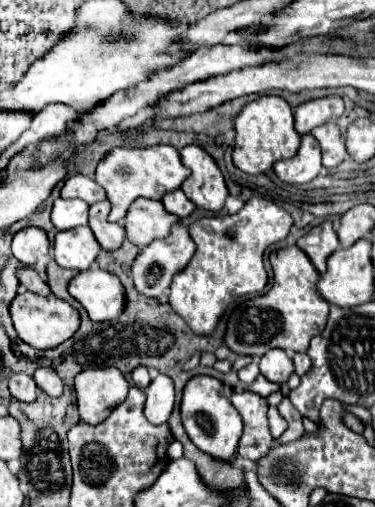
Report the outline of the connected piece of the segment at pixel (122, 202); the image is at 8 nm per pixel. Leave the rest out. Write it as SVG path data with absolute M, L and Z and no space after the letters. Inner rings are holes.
M149 146L149 148L111 148L101 162L97 164L97 184L101 184L107 192L107 198L111 200L111 214L109 214L109 222L121 222L127 214L127 208L137 200L137 198L153 198L153 200L161 200L167 192L173 192L179 188L179 184L189 176L189 170L181 164L179 160L179 152L173 146Z

